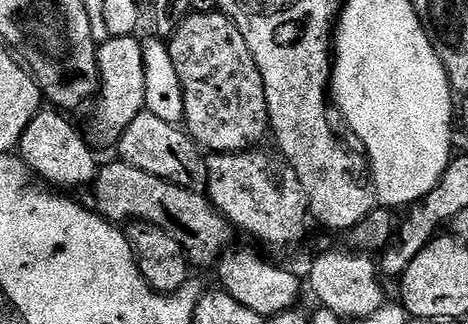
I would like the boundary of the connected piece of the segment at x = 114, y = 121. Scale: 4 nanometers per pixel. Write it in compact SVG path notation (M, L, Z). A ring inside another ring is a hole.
M105 36L99 42L96 50L96 58L98 59L98 75L100 76L100 87L94 98L94 106L96 110L92 113L92 122L86 128L86 140L93 150L108 149L119 146L120 136L126 131L126 127L130 127L133 119L138 119L140 113L146 109L146 59L144 58L143 40L139 41L139 36L131 37L110 37Z

